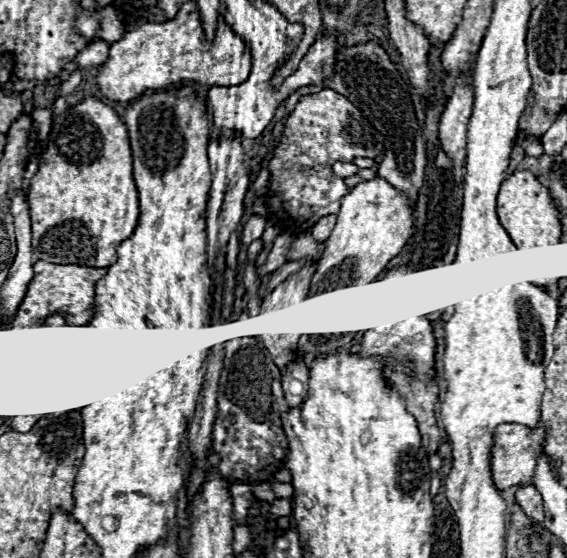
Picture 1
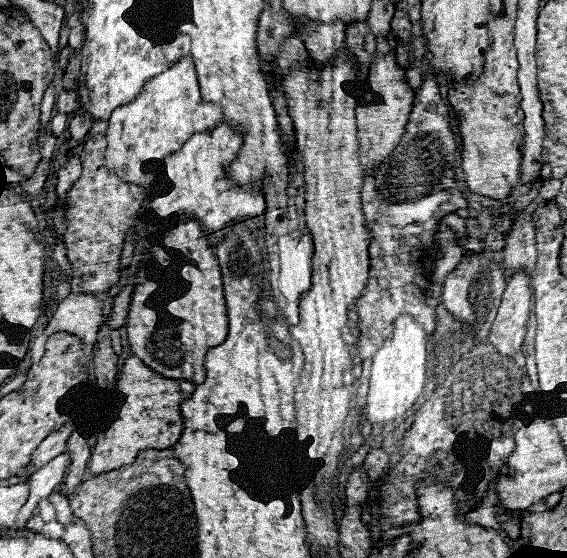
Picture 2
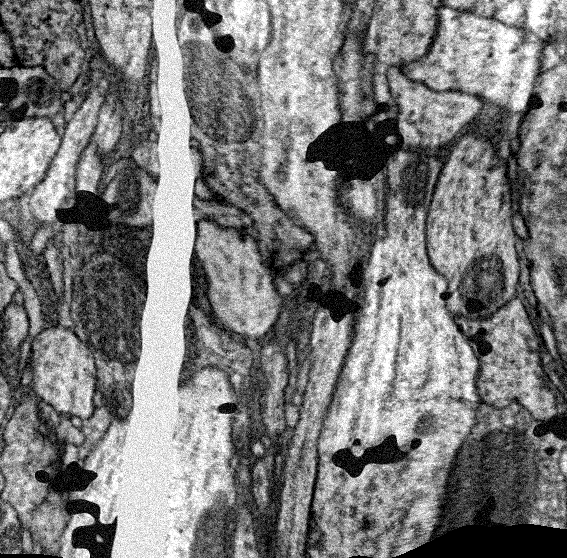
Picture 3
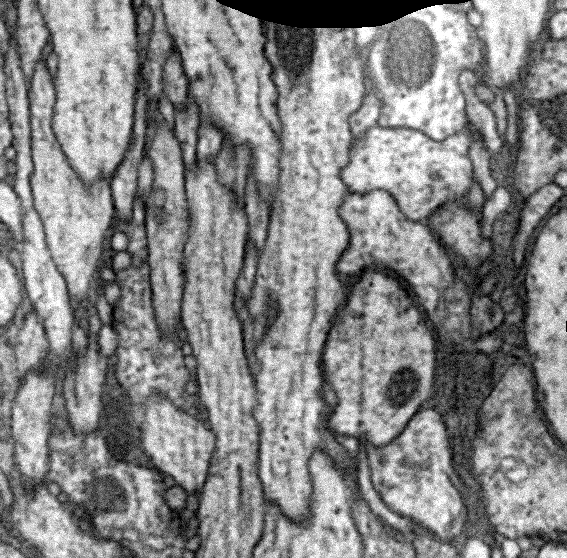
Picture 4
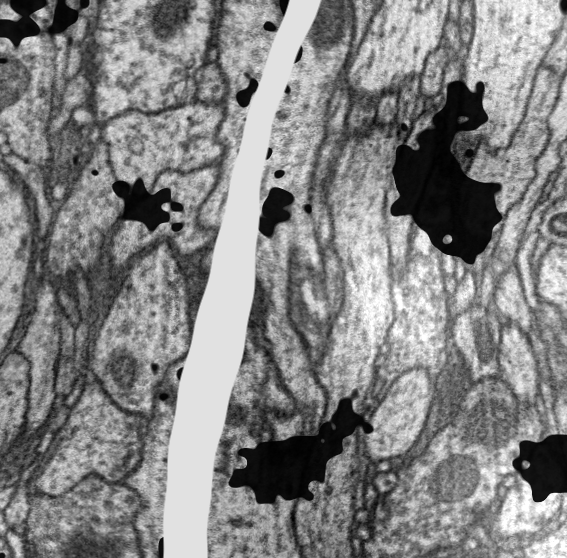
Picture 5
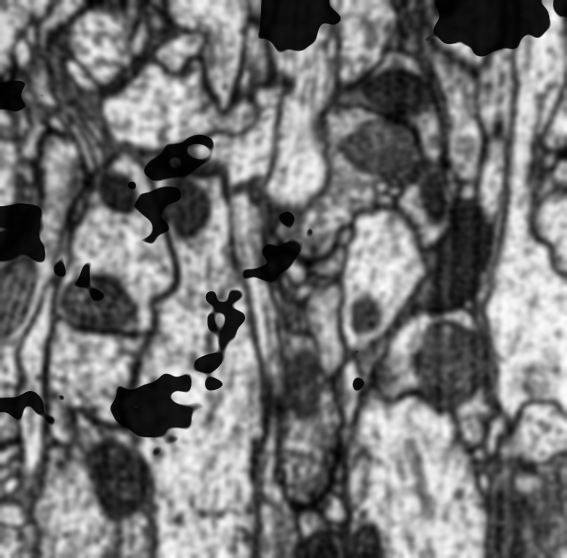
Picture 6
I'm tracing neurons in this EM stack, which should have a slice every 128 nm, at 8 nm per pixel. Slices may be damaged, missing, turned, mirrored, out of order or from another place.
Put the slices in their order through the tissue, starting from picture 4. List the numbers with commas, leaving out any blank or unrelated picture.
4, 5, 2, 3, 6, 1

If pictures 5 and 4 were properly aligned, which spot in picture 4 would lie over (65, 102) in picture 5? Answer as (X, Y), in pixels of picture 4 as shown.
(501, 131)

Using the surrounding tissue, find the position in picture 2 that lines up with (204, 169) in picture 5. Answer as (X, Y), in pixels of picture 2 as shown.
(202, 141)

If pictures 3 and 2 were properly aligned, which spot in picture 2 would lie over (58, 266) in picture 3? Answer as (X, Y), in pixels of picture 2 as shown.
(541, 353)

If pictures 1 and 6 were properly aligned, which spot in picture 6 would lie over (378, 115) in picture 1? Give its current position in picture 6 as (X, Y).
(405, 133)

